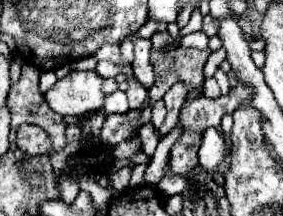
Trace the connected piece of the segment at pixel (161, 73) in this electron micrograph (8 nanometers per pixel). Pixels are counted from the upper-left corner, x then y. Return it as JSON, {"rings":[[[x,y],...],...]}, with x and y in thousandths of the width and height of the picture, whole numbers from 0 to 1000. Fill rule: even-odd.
{"rings":[[[594,144],[555,148],[537,176],[534,296],[548,324],[548,389],[527,417],[534,481],[569,463],[611,380],[654,380],[661,417],[710,407],[717,389],[717,296],[746,250],[739,222],[618,222],[611,236],[580,241],[572,222],[608,194]]]}

